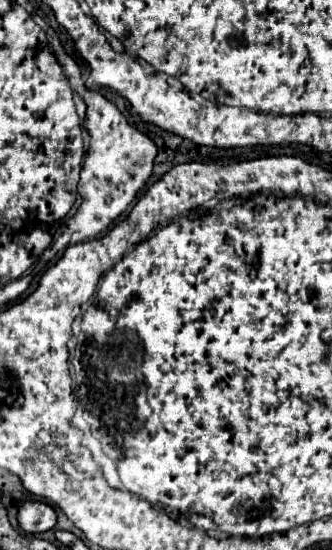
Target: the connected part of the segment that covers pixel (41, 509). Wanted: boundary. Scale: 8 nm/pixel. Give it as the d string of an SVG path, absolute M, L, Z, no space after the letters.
M29 500L19 508L19 524L27 534L47 532L57 524L57 514L47 502Z

